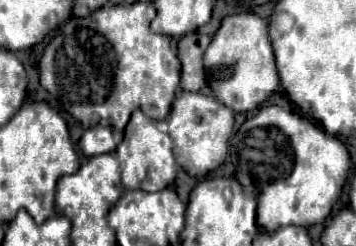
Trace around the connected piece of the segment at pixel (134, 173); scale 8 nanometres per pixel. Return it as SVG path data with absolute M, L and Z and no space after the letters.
M135 110L131 114L131 120L127 124L127 128L124 131L124 138L122 142L117 146L115 152L107 154L115 154L117 160L121 162L121 184L129 190L163 190L165 186L169 186L173 180L175 180L175 174L177 174L177 166L175 166L175 158L173 158L173 142L169 138L167 132L163 132L163 122L151 120L149 116L143 114L143 110Z

